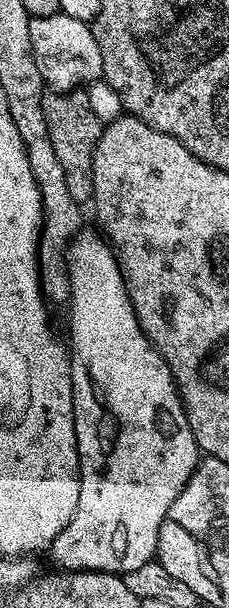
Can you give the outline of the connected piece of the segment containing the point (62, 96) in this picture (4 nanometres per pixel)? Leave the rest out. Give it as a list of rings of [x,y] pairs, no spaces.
[[[50,91],[42,98],[44,123],[48,127],[48,139],[52,139],[52,151],[64,167],[64,183],[68,183],[68,195],[79,203],[89,202],[94,196],[92,187],[92,159],[96,143],[104,128],[104,121],[98,118],[94,105],[86,91],[60,93]]]

